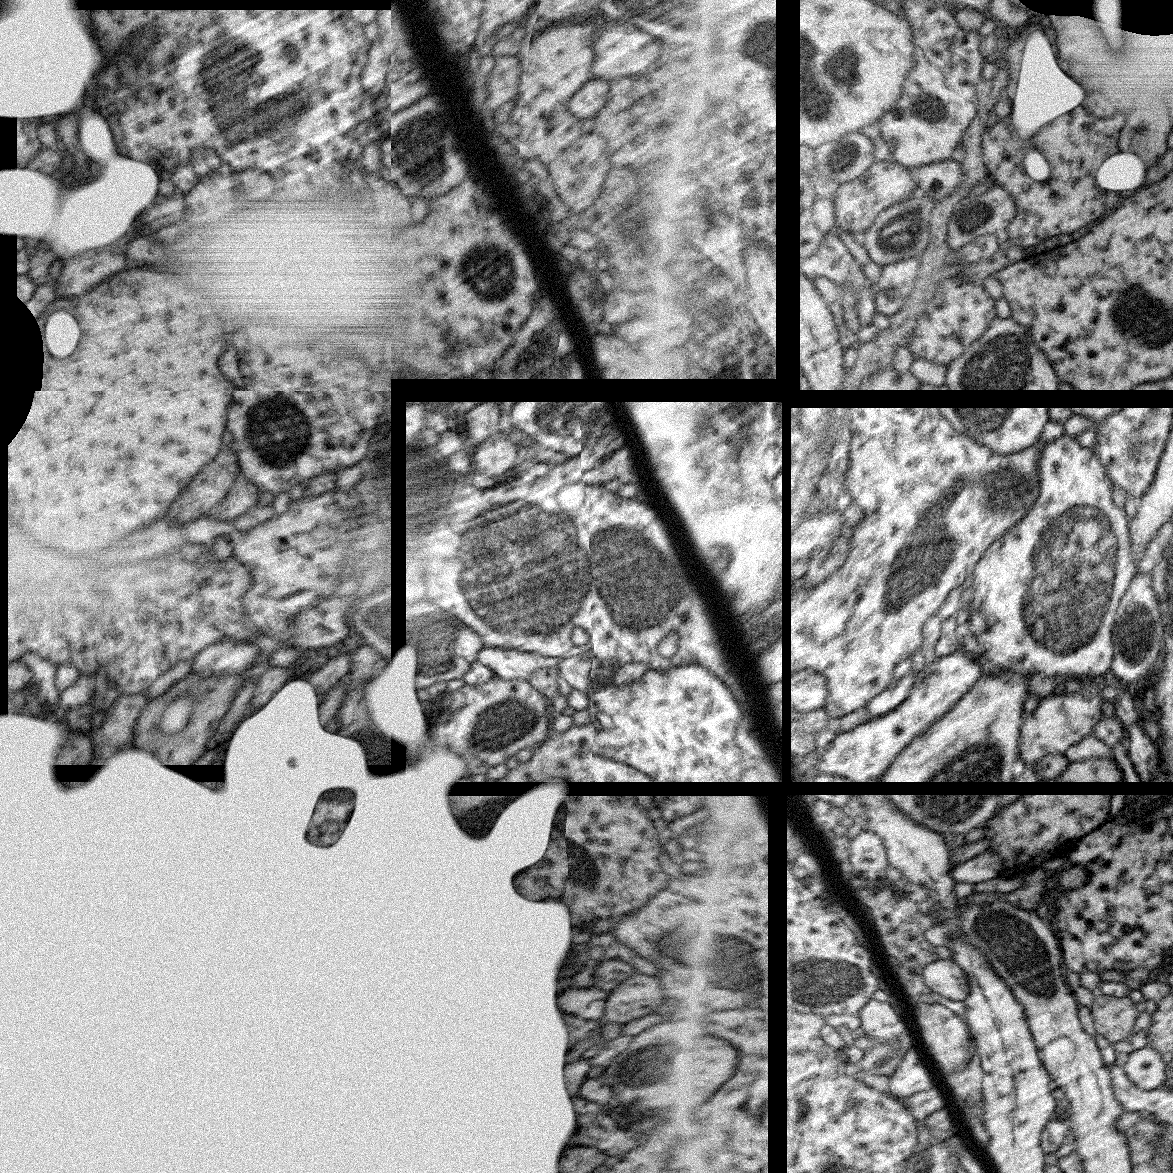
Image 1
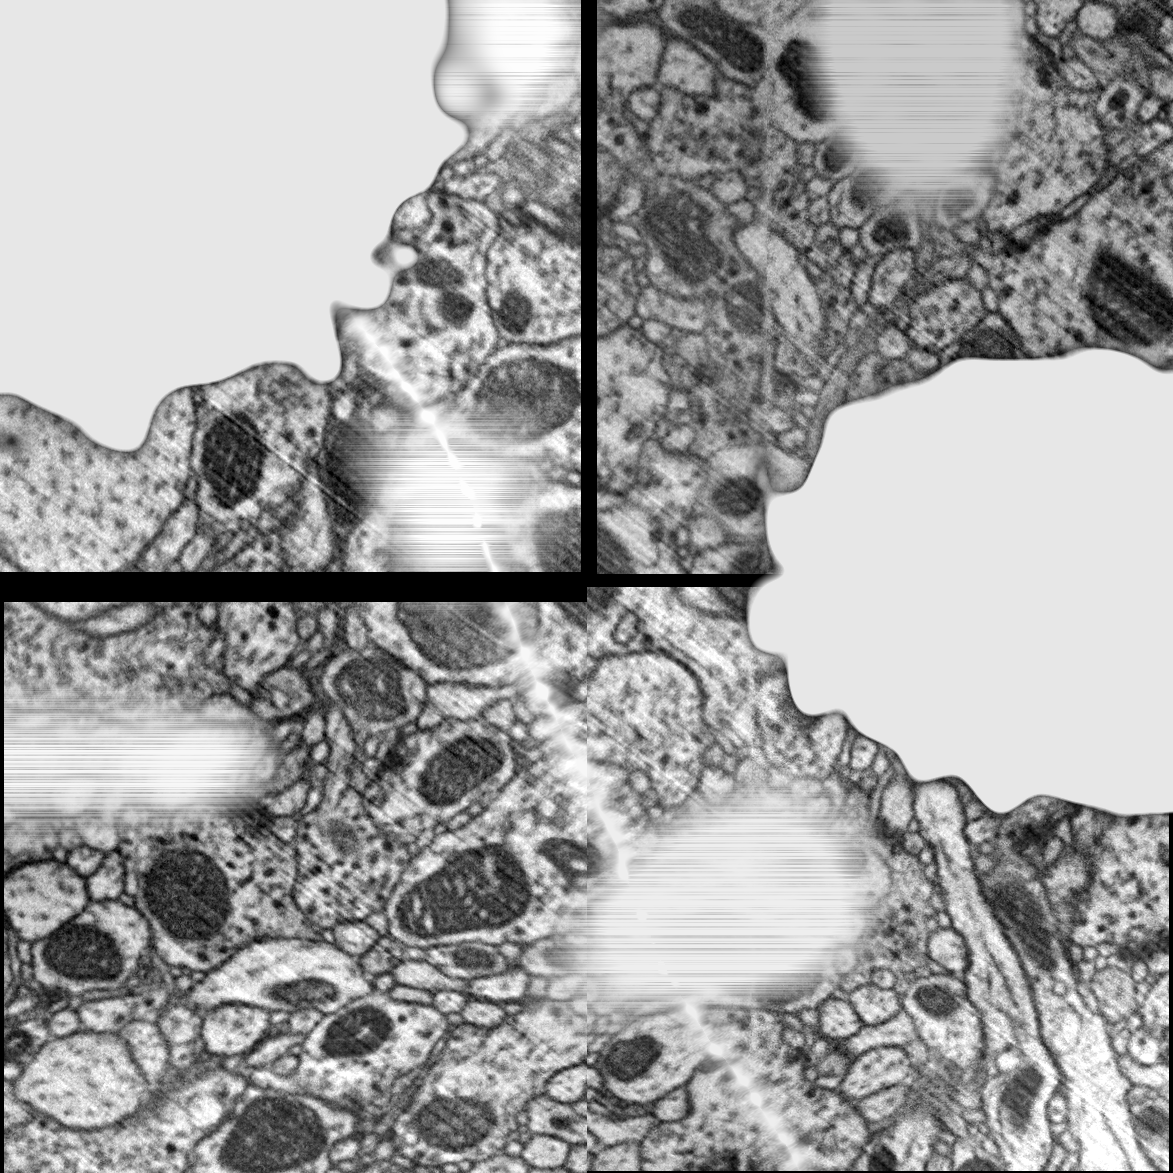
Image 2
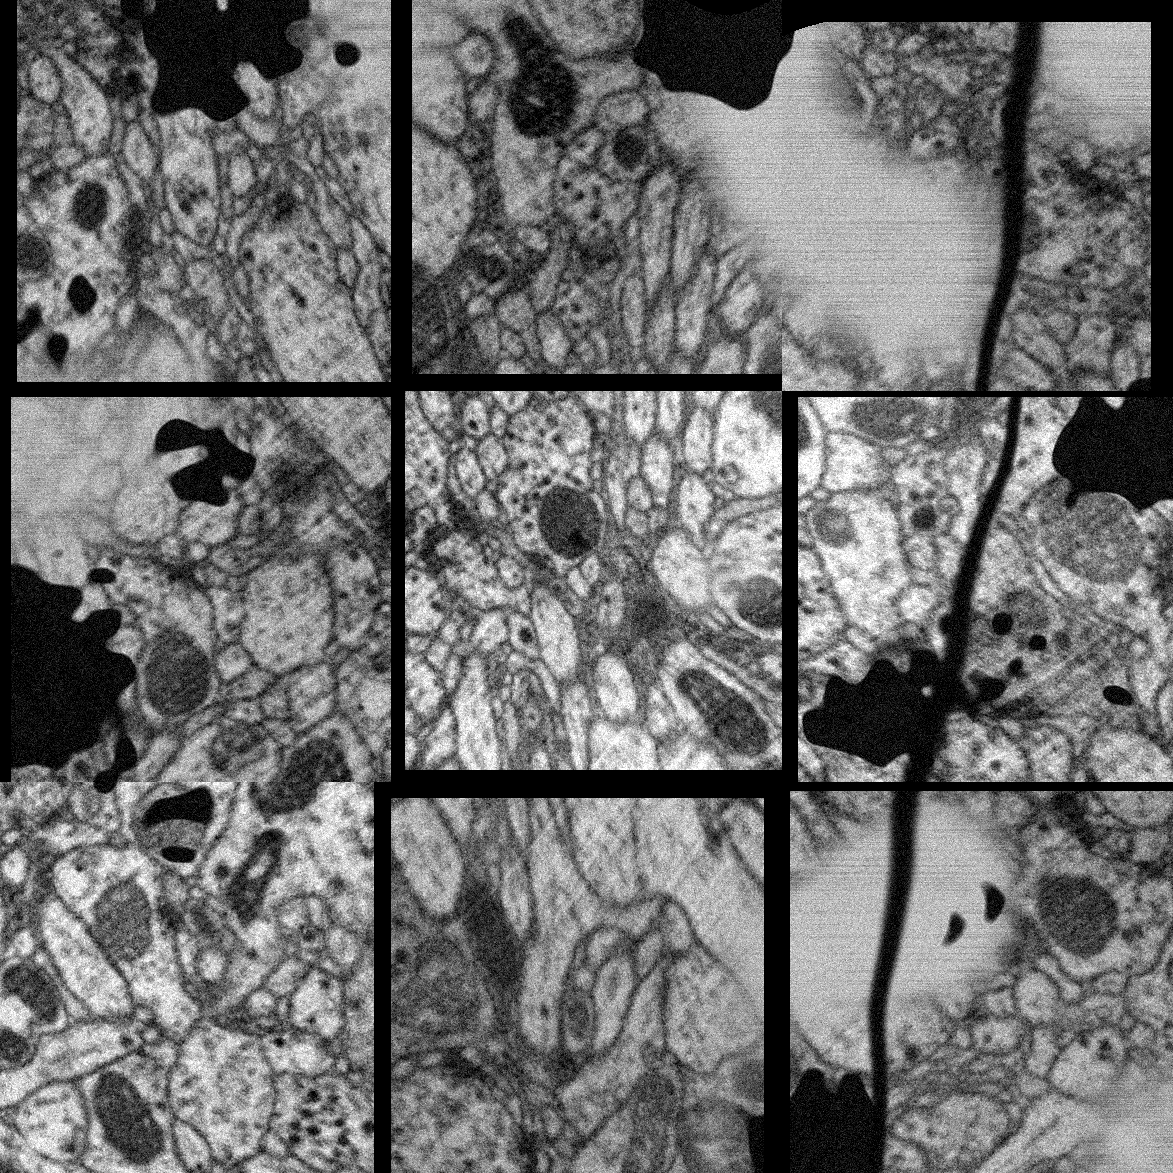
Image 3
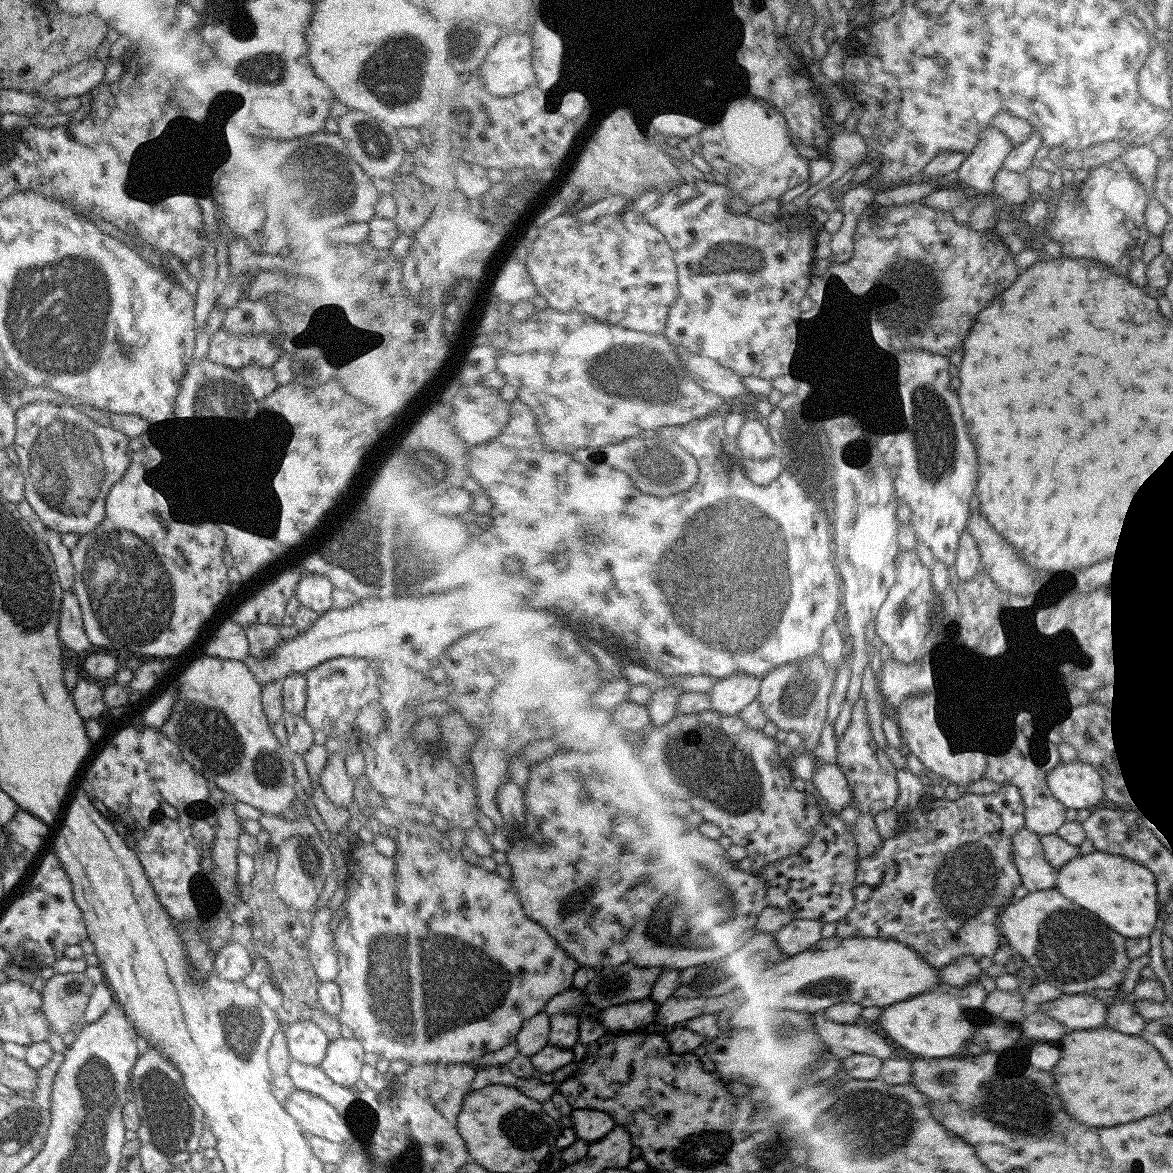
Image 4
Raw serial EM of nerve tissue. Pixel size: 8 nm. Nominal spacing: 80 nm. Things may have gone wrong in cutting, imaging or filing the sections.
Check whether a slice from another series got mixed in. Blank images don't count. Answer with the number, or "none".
3

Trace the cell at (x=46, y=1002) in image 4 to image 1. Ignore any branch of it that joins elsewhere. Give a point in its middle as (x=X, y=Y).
(x=1114, y=1016)

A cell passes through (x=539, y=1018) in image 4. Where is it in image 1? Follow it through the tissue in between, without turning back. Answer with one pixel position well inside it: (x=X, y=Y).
(x=631, y=1000)

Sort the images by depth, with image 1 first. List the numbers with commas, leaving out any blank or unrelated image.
1, 2, 4

